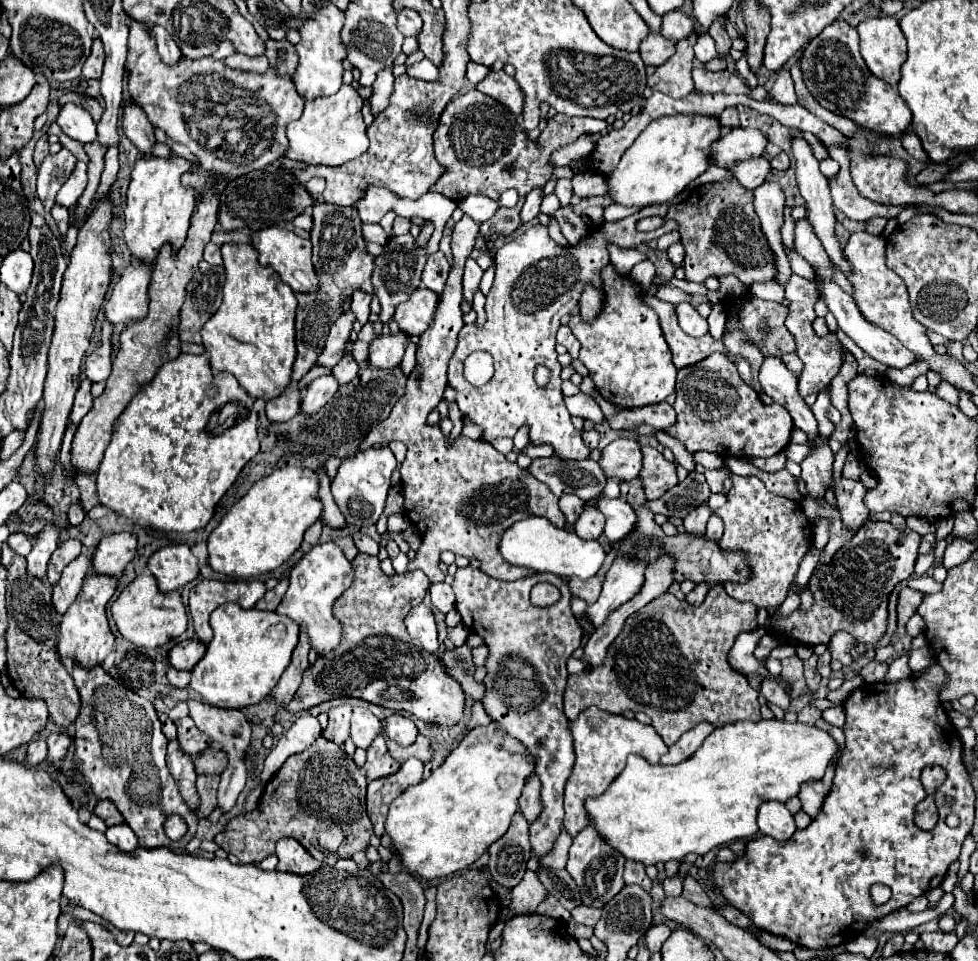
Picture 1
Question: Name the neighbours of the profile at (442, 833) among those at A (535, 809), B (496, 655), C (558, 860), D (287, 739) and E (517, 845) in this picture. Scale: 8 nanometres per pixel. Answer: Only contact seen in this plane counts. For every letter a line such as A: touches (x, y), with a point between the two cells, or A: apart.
A: touches (522, 791)
B: touches (520, 742)
C: apart
D: apart
E: touches (506, 831)

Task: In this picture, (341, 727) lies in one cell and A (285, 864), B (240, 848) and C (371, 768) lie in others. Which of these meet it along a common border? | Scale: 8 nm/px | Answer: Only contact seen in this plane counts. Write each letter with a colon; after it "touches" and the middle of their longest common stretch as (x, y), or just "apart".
A: apart
B: touches (331, 741)
C: apart

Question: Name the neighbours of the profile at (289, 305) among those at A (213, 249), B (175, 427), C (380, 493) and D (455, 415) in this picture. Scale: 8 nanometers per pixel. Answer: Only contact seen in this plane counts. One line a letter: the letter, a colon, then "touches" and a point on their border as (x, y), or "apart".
A: touches (221, 255)
B: touches (231, 373)
C: apart
D: apart

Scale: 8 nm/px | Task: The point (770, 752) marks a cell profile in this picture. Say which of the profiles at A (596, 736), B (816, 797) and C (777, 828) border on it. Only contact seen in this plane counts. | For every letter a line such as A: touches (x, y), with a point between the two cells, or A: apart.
A: touches (613, 780)
B: touches (814, 781)
C: touches (760, 807)

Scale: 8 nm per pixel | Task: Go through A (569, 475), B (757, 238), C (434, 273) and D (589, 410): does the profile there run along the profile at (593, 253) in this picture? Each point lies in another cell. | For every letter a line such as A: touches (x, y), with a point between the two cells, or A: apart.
A: touches (569, 459)
B: touches (676, 223)
C: apart
D: touches (566, 407)

